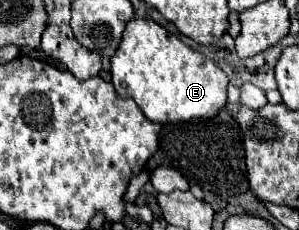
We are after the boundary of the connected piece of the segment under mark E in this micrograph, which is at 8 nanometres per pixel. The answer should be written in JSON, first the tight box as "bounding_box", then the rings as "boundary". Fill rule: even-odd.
{"bounding_box":[110,18,228,124],"boundary":[[[150,18],[126,24],[122,42],[110,58],[110,78],[122,98],[132,98],[148,120],[160,124],[214,118],[226,106],[228,76],[222,68]]]}

